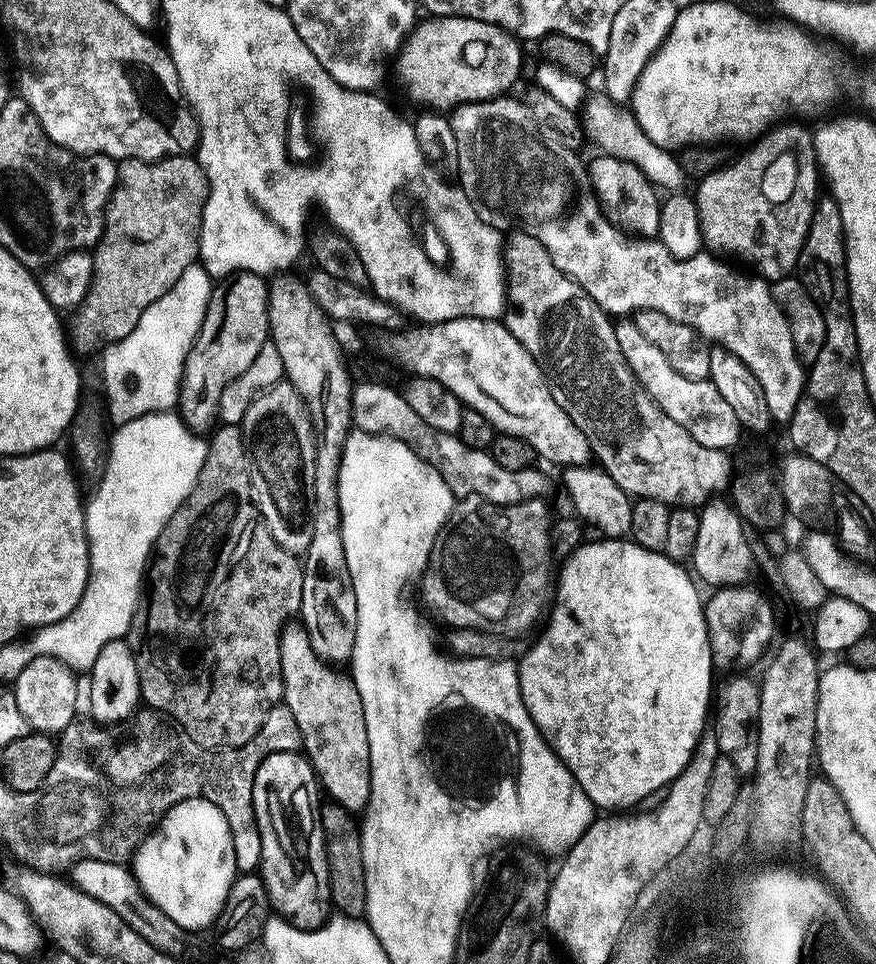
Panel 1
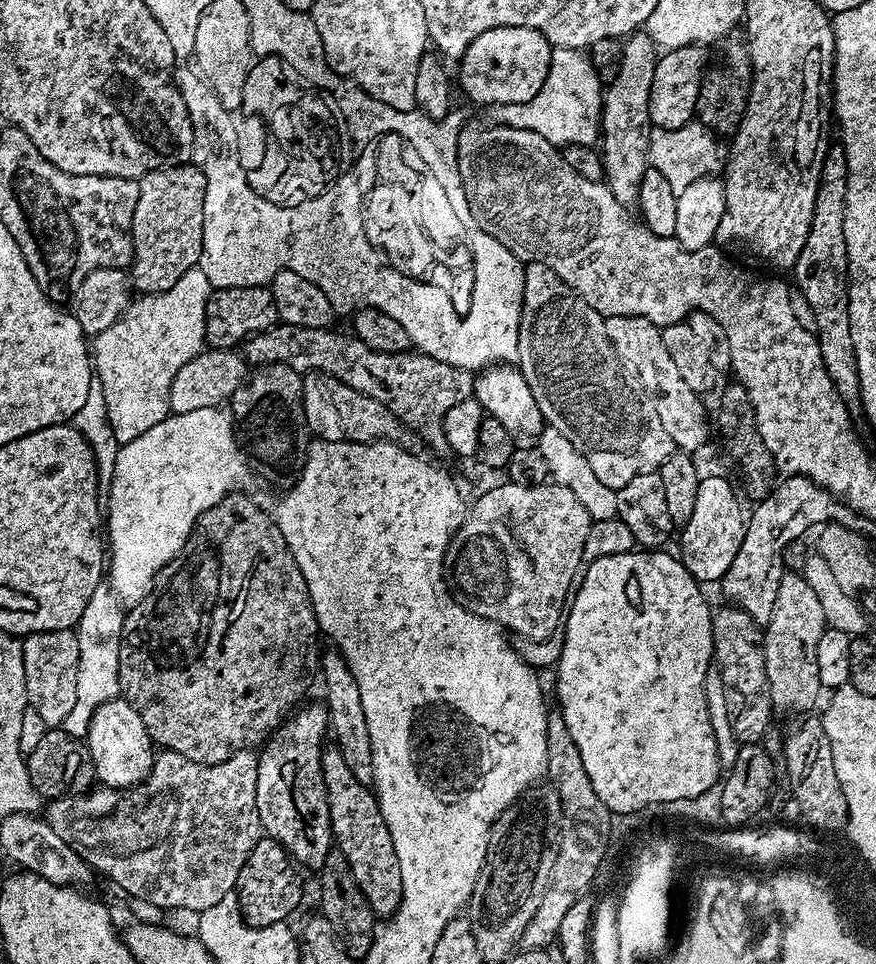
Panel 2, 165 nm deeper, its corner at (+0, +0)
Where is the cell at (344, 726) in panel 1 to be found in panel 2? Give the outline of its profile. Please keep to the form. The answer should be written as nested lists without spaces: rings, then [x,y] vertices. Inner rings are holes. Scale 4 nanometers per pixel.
[[[325,747],[320,753],[320,765],[335,847],[346,854],[346,862],[350,862],[350,870],[354,870],[354,878],[358,878],[358,886],[362,886],[373,912],[380,918],[391,917],[402,898],[402,870],[398,866],[394,838],[390,838],[390,830],[382,818],[379,799],[369,785],[354,778],[354,770],[346,766],[346,758],[339,748]]]

